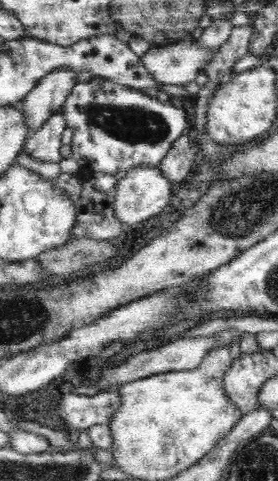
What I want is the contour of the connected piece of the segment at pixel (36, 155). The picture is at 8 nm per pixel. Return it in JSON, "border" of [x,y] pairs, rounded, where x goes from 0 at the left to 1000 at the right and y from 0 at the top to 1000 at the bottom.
{"border":[[[209,233],[133,272],[108,279],[90,316],[97,324],[119,328],[140,339],[187,337],[212,339],[223,333],[216,308],[223,304],[223,277],[237,266],[234,247],[223,245],[223,233]]]}

